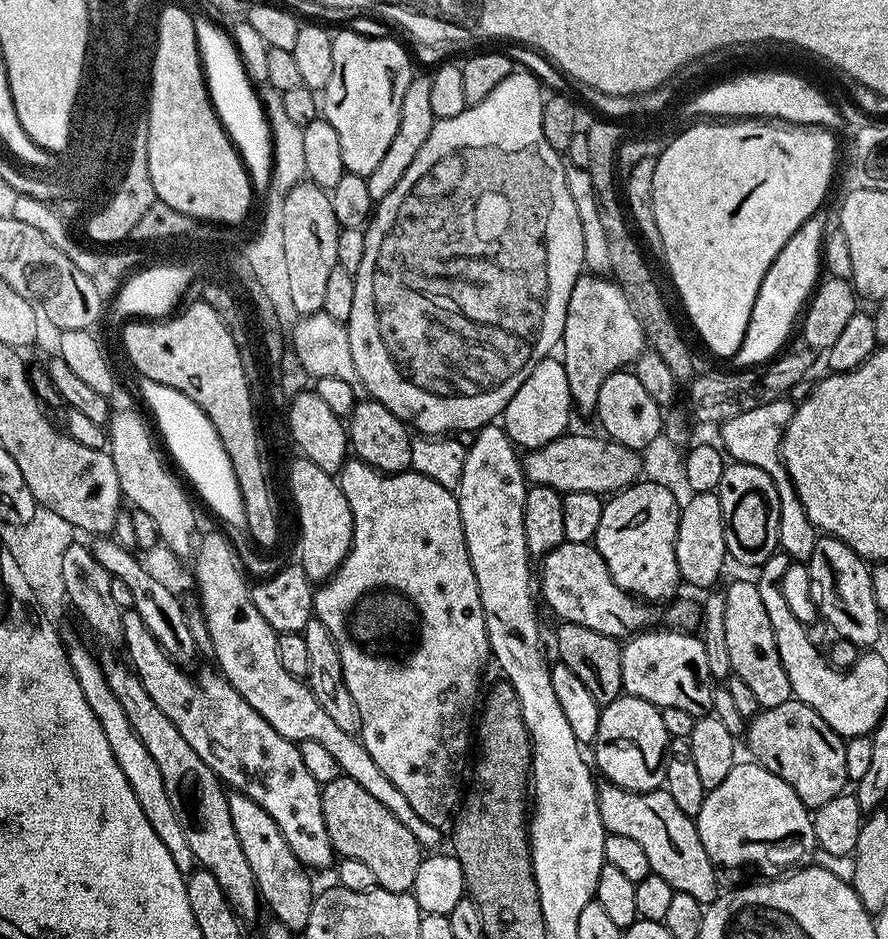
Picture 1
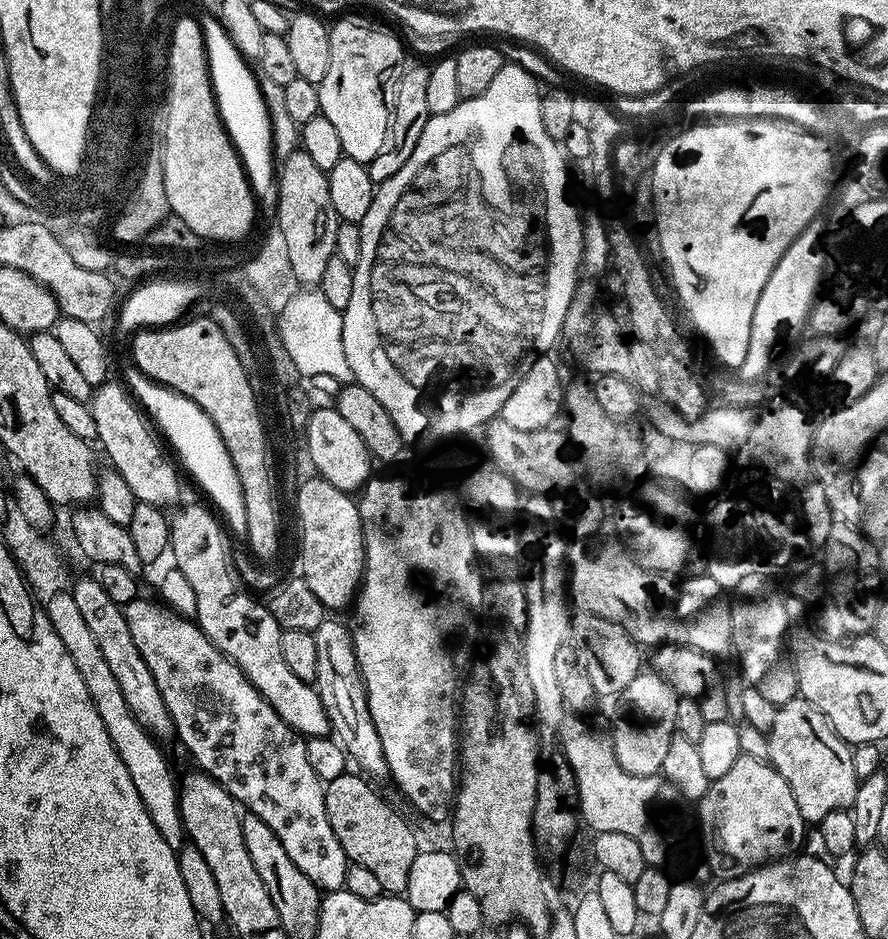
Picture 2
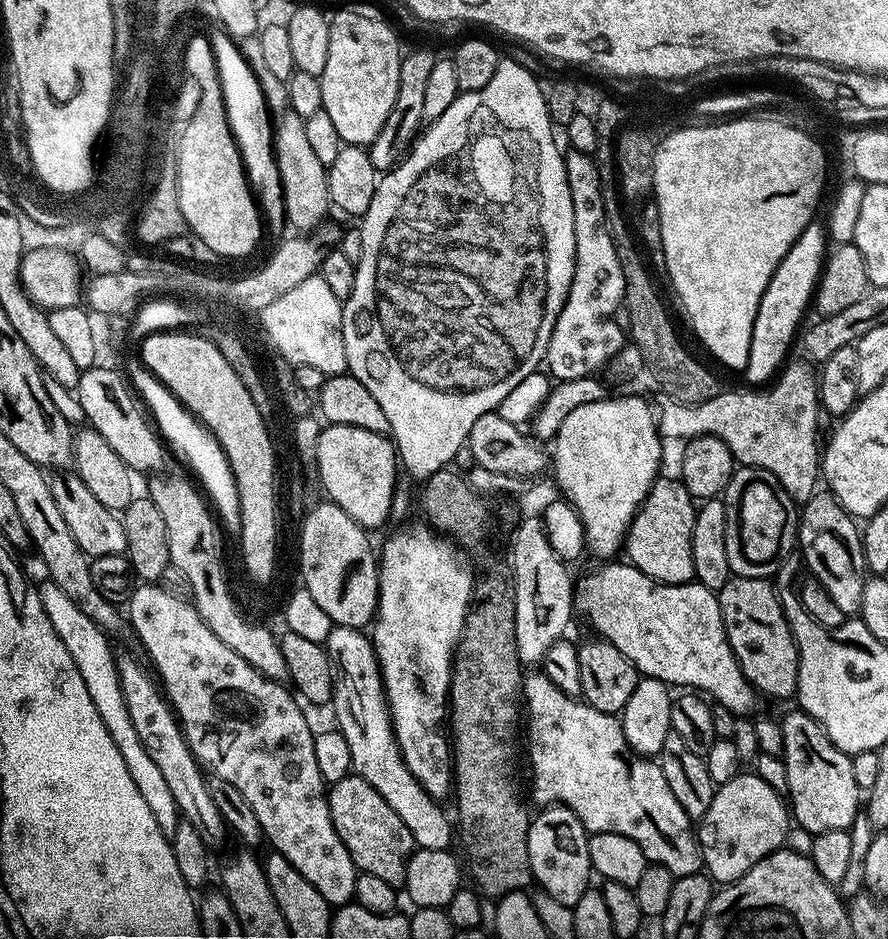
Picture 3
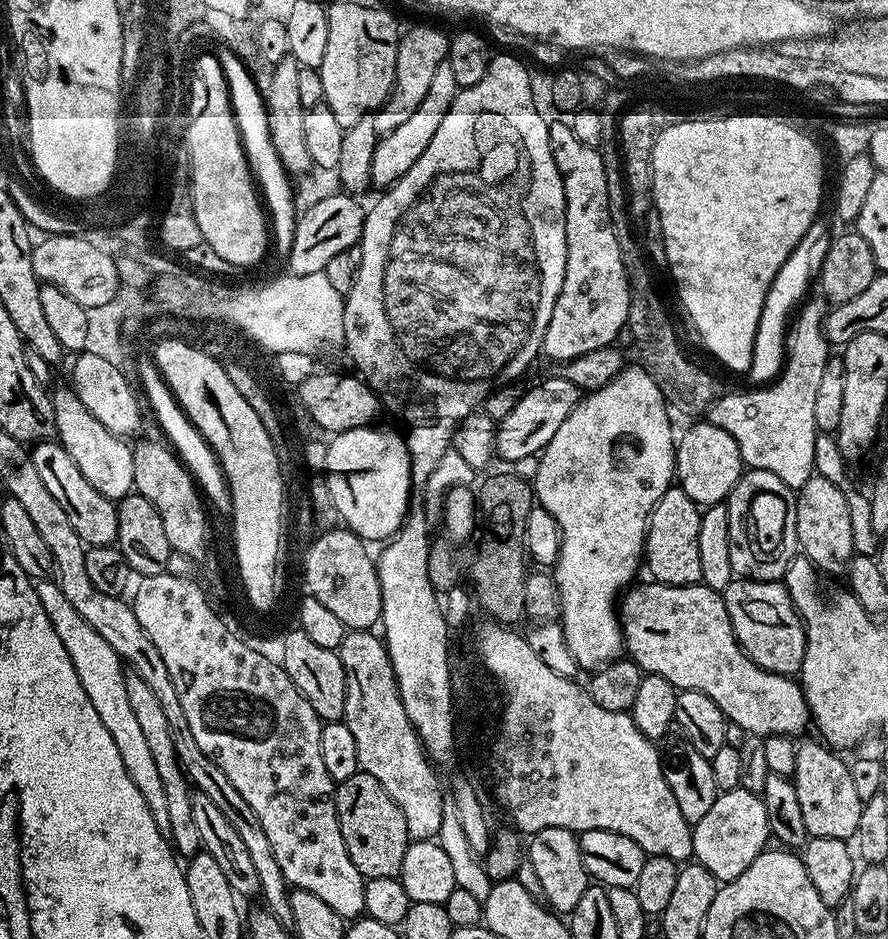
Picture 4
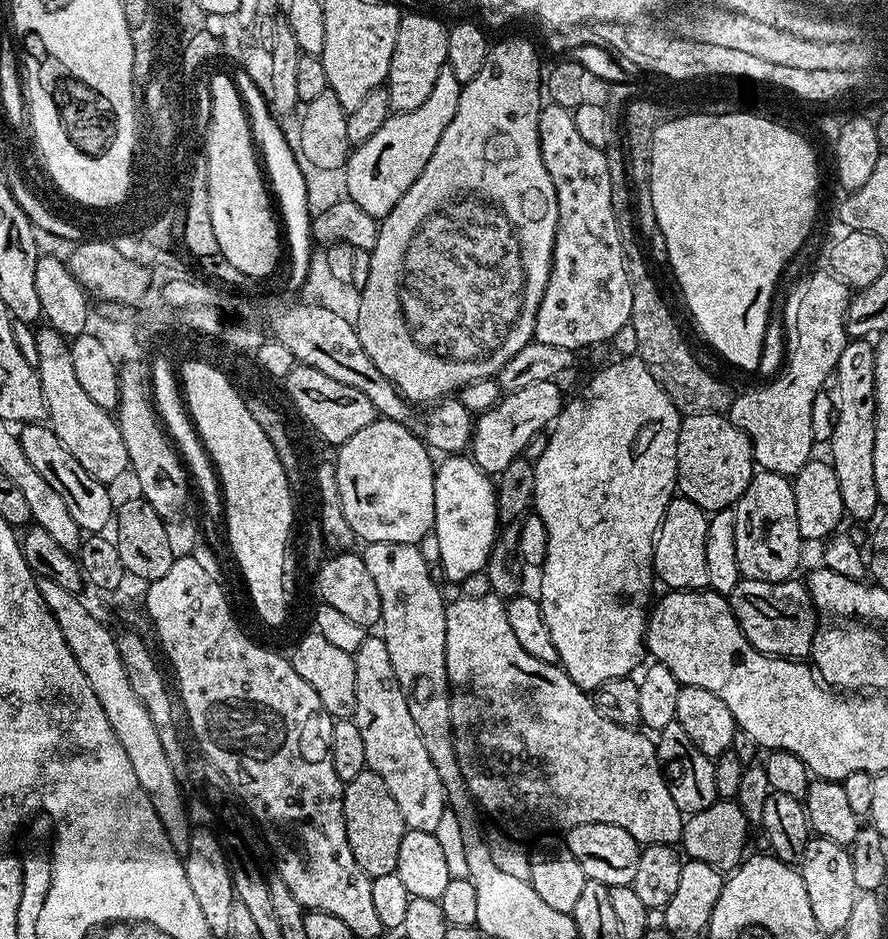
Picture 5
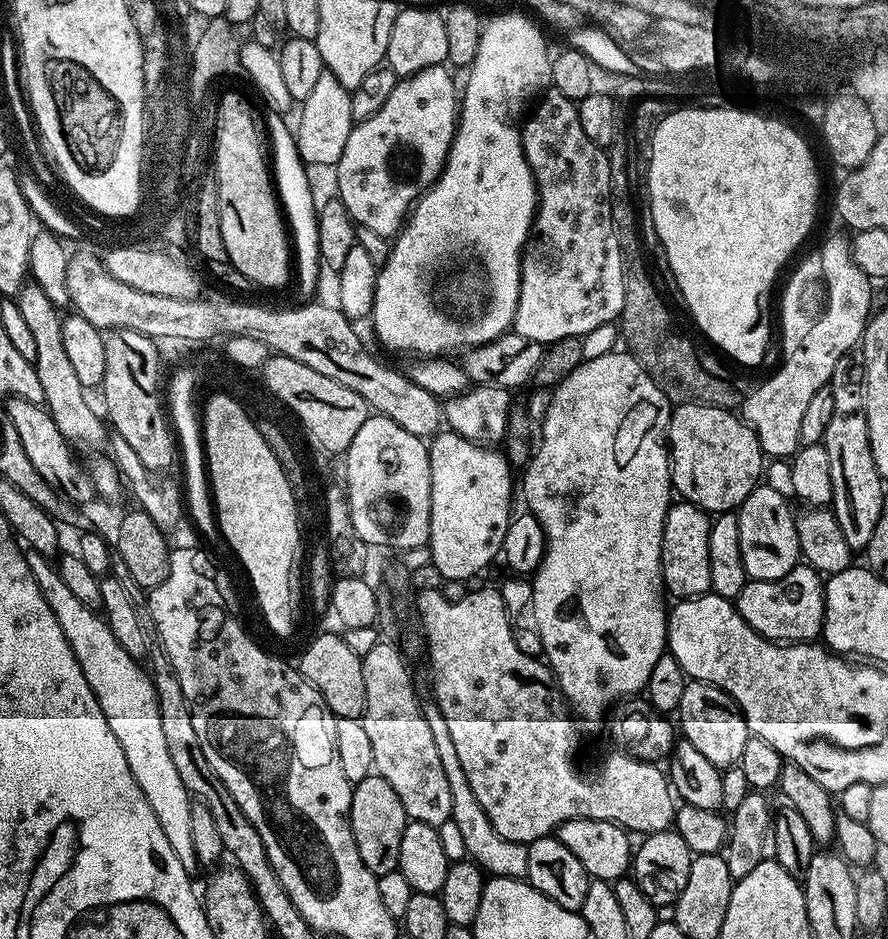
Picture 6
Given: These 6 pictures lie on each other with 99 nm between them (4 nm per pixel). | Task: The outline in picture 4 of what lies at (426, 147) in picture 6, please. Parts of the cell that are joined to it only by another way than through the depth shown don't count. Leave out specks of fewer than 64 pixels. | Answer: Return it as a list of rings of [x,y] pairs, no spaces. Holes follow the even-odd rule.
[[[448,63],[438,66],[438,71],[434,73],[434,79],[430,82],[430,91],[426,93],[426,98],[422,98],[422,106],[418,106],[418,110],[414,110],[414,114],[410,114],[410,118],[406,118],[406,122],[398,126],[398,130],[376,143],[374,162],[370,162],[370,174],[372,184],[378,186],[377,189],[391,188],[393,182],[402,178],[402,174],[406,174],[406,170],[410,170],[410,166],[414,166],[414,162],[422,158],[422,150],[430,146],[430,138],[434,138],[434,130],[438,130],[442,118],[446,118],[446,110],[450,110],[457,91],[454,74]]]

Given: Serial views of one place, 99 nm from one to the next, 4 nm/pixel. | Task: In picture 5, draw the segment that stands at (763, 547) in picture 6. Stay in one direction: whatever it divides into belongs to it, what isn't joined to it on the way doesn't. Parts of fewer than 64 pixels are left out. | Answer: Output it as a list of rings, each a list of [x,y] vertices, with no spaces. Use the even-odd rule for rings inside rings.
[[[757,471],[753,475],[750,486],[742,494],[742,498],[734,505],[734,550],[738,550],[738,566],[740,575],[746,580],[762,582],[778,582],[790,580],[797,575],[796,567],[800,564],[800,531],[798,530],[798,514],[794,510],[794,490],[792,480],[780,476],[776,472]]]

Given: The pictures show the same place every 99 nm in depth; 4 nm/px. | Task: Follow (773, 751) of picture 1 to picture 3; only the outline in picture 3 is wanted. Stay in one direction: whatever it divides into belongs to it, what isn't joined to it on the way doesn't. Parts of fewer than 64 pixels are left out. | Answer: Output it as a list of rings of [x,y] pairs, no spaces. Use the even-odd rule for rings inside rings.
[[[803,710],[795,711],[788,717],[783,717],[780,726],[784,743],[782,759],[786,766],[786,778],[788,779],[786,796],[790,801],[791,815],[799,827],[813,834],[826,830],[847,830],[862,808],[862,789],[858,786],[858,782],[854,782],[852,757],[847,752],[834,747],[830,738],[824,733],[824,729],[820,727],[820,723],[813,716]]]

